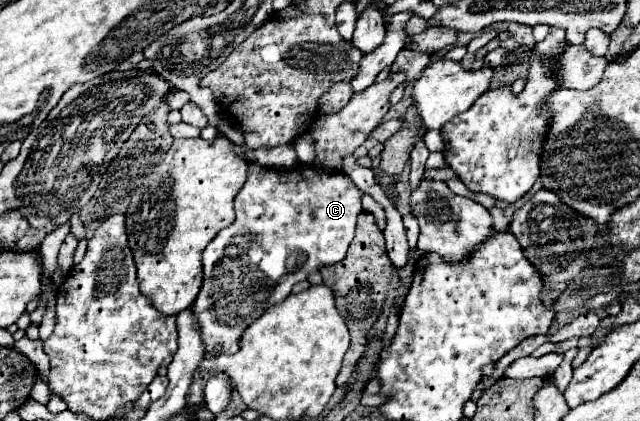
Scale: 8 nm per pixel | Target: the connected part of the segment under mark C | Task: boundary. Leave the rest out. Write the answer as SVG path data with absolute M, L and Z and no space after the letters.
M250 163L250 169L248 169L248 179L244 183L244 187L238 191L236 199L234 199L234 211L236 211L236 219L232 225L224 227L212 241L210 245L206 247L204 251L204 281L202 281L202 287L200 287L200 293L196 297L196 301L192 303L192 313L196 317L196 325L198 325L198 331L204 339L204 347L208 351L208 355L234 355L240 347L240 337L242 333L248 329L248 325L252 325L268 307L272 305L278 305L282 303L292 287L300 281L306 281L308 275L316 273L320 267L324 265L334 265L338 263L340 259L344 259L346 255L346 249L354 237L354 227L356 227L356 219L358 215L362 213L362 203L360 203L360 189L344 175L344 173L336 173L336 171L326 171L322 167L316 167L316 165L306 165L306 167L298 167L298 169L292 169L292 171L272 171L272 167L260 167L258 163Z

